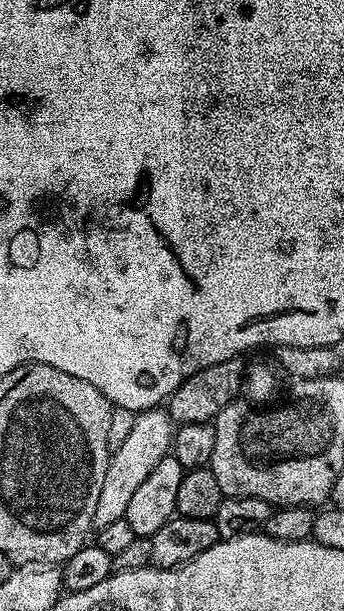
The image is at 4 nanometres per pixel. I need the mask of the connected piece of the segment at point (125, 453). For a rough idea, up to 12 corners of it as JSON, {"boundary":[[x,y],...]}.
{"boundary":[[164,407],[134,415],[112,449],[94,529],[125,519],[139,485],[170,455]]}

